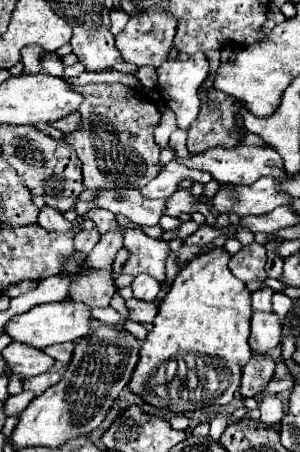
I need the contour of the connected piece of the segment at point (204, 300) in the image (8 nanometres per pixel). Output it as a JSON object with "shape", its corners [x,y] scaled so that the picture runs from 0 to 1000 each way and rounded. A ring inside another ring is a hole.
{"shape":[[[703,549],[597,597],[530,673],[510,730],[490,739],[437,863],[483,889],[577,912],[630,912],[697,894],[763,894],[803,850],[803,819],[837,796],[830,708],[837,642],[763,597],[770,562]]]}

